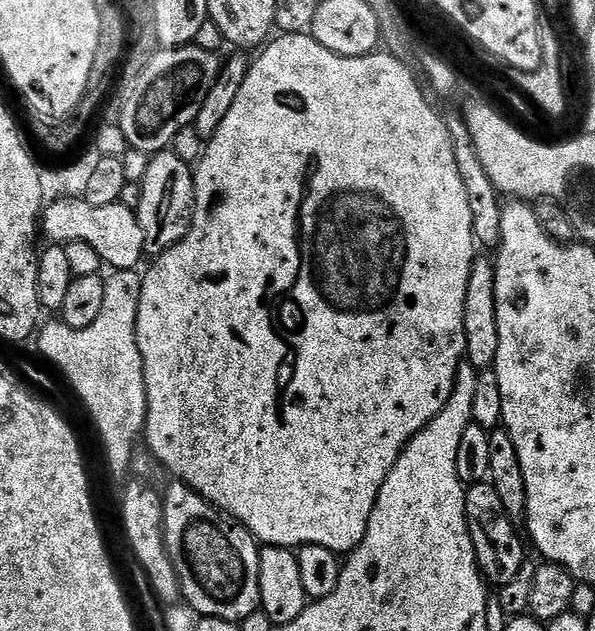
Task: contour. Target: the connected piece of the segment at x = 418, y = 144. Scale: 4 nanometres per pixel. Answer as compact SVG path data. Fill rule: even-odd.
M311 33L280 34L273 37L255 55L256 62L254 58L249 65L246 80L242 80L242 88L238 88L238 96L234 96L234 104L230 107L230 112L226 112L226 120L222 120L222 124L218 124L218 132L214 132L214 136L207 139L204 152L199 162L195 163L192 179L196 203L192 205L192 223L186 236L159 255L153 261L156 263L148 271L145 269L142 274L144 283L142 300L138 300L136 339L138 352L142 352L142 368L146 380L148 415L144 421L143 432L146 445L173 479L183 482L191 490L198 492L211 506L216 506L230 517L237 518L255 536L257 543L265 546L299 548L318 544L322 548L330 548L341 556L347 556L356 550L358 544L362 544L364 530L368 527L368 521L374 512L374 504L378 500L378 492L386 476L394 468L407 442L418 432L422 432L422 428L426 428L426 424L430 424L430 420L434 420L434 416L438 416L438 412L442 412L442 408L450 400L452 389L456 386L456 372L465 357L464 305L472 263L478 257L478 243L472 235L470 204L466 201L466 187L462 185L462 176L458 176L458 164L454 160L454 144L450 140L450 132L446 128L442 114L428 103L429 95L425 87L423 85L420 87L416 83L416 78L407 64L400 62L404 60L391 52L380 53L373 52L353 58L338 56L330 52L330 48L322 48L322 44L318 44L318 40L314 40Z

